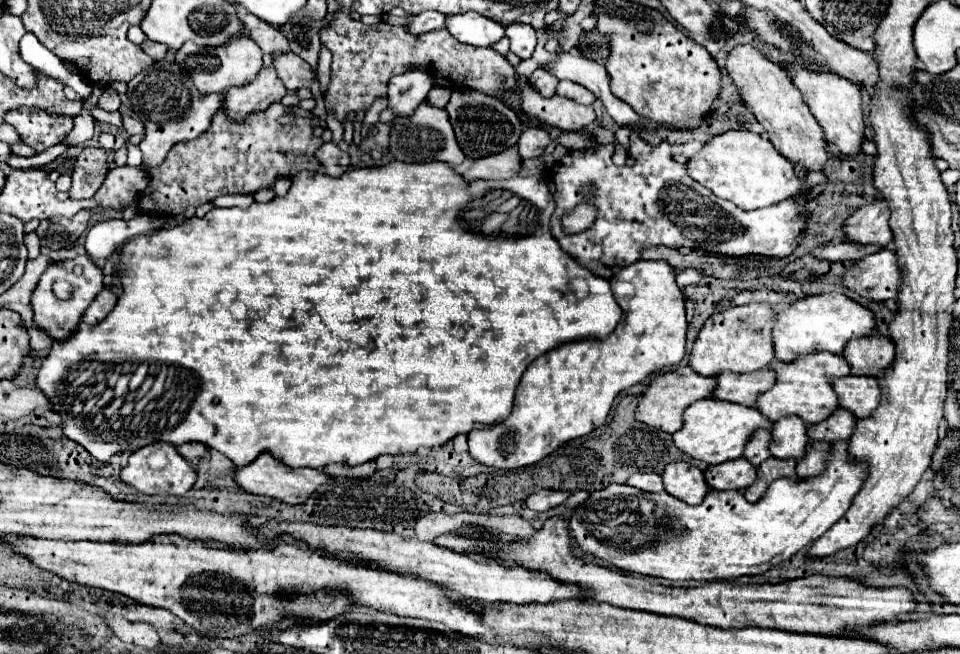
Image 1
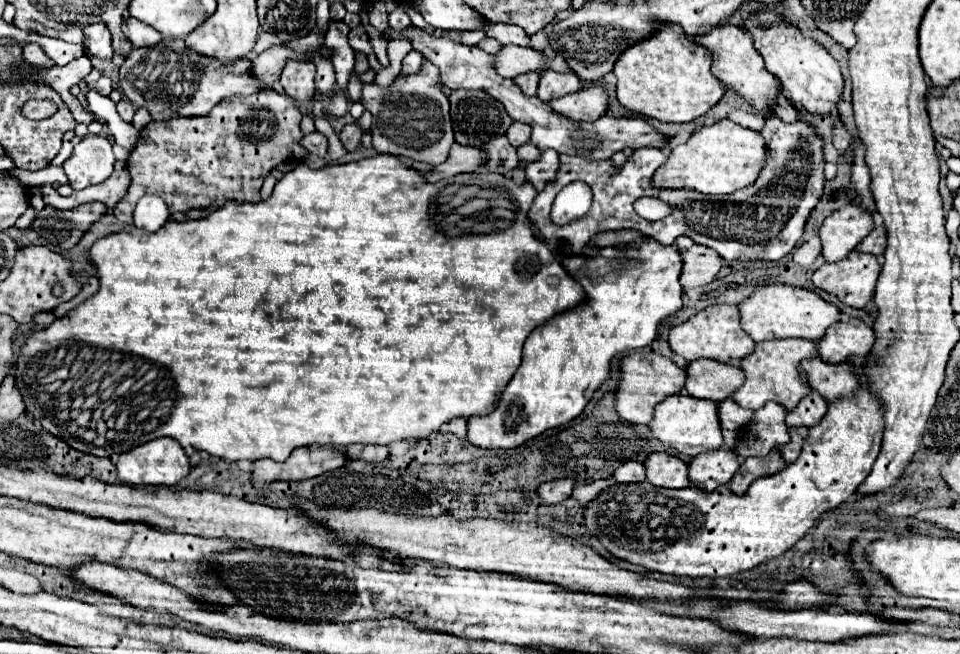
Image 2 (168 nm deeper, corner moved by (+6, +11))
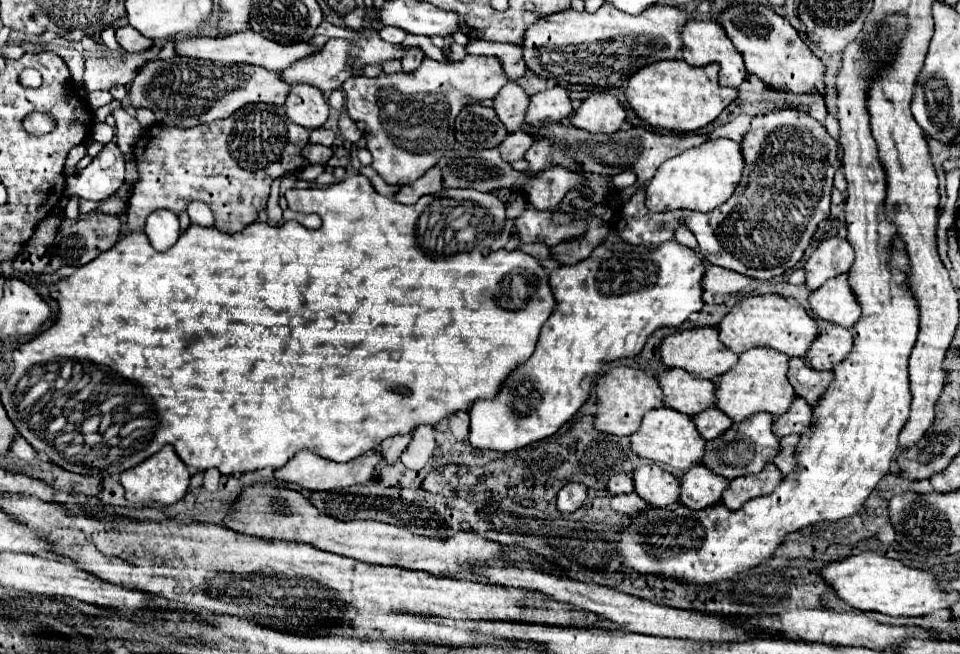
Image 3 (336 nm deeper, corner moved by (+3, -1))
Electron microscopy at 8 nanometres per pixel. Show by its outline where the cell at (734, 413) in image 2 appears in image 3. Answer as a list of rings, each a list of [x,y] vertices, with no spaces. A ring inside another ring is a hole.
[[[713,407],[713,409],[701,411],[695,417],[695,425],[705,439],[713,439],[713,437],[719,437],[721,433],[725,433],[725,429],[729,429],[729,425],[733,425],[733,421],[731,421],[731,417],[725,417],[725,413],[721,413],[717,407]]]

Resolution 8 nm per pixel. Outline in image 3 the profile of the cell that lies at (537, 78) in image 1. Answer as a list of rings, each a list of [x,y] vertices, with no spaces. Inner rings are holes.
[[[507,83],[505,89],[501,89],[493,101],[493,109],[497,111],[497,117],[505,123],[509,133],[523,127],[525,109],[529,107],[529,95],[517,83]]]

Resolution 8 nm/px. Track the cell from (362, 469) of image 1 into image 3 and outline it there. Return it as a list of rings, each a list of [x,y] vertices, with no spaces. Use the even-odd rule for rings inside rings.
[[[411,433],[409,435],[395,435],[395,437],[389,437],[385,443],[381,443],[381,457],[385,463],[393,463],[399,459],[399,455],[405,451],[405,447],[409,445],[409,439],[411,439]]]

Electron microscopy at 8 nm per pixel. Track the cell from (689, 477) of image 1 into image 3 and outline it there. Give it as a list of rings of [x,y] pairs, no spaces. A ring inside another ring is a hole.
[[[641,465],[633,471],[635,491],[651,505],[667,507],[679,503],[679,479],[659,465]]]

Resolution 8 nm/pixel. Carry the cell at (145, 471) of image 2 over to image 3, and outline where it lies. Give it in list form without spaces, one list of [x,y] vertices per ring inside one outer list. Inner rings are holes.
[[[165,445],[161,451],[157,451],[155,455],[151,455],[149,459],[145,459],[143,463],[135,465],[129,471],[121,473],[121,485],[125,489],[125,497],[131,503],[141,503],[141,501],[157,501],[163,505],[173,505],[177,503],[189,487],[189,469],[187,465],[179,459],[179,455],[175,453],[173,447]]]

